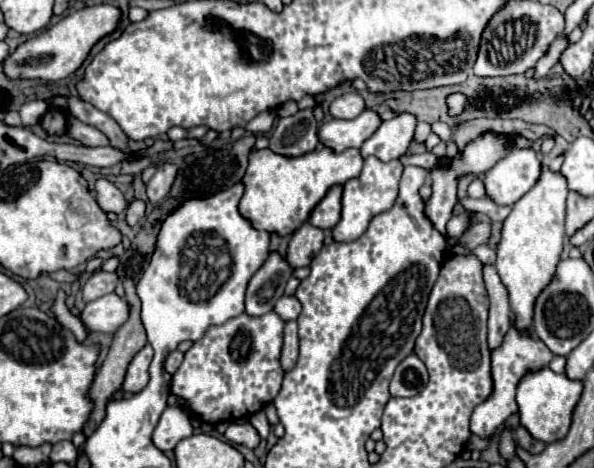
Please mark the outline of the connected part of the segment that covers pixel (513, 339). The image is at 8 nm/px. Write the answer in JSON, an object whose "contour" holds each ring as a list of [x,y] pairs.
{"contour":[[[510,317],[510,329],[504,335],[504,341],[500,347],[496,347],[492,351],[492,379],[494,379],[494,391],[492,397],[486,403],[480,403],[474,413],[472,413],[472,433],[480,435],[480,437],[490,437],[498,425],[506,423],[506,419],[510,415],[514,415],[518,411],[516,405],[516,387],[522,381],[522,377],[526,373],[532,371],[540,371],[544,367],[548,367],[550,359],[552,359],[552,351],[528,329],[518,329],[516,327],[516,319]]]}

